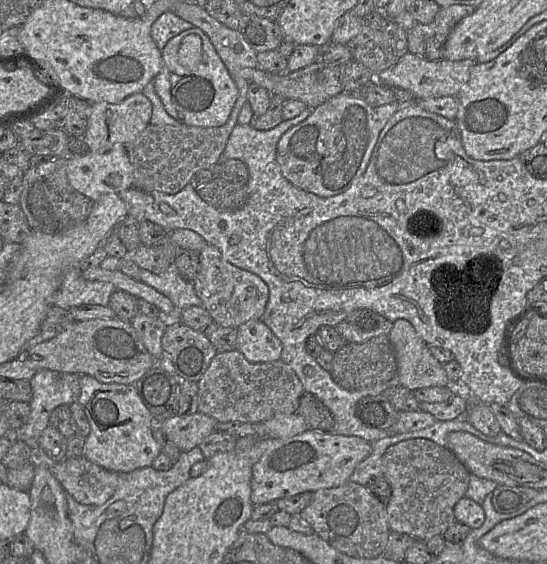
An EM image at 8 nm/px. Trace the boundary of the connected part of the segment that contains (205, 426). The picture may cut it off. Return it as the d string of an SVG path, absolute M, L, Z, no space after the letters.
M198 411L191 415L176 414L157 424L181 452L186 452L199 446L215 430L217 421Z

